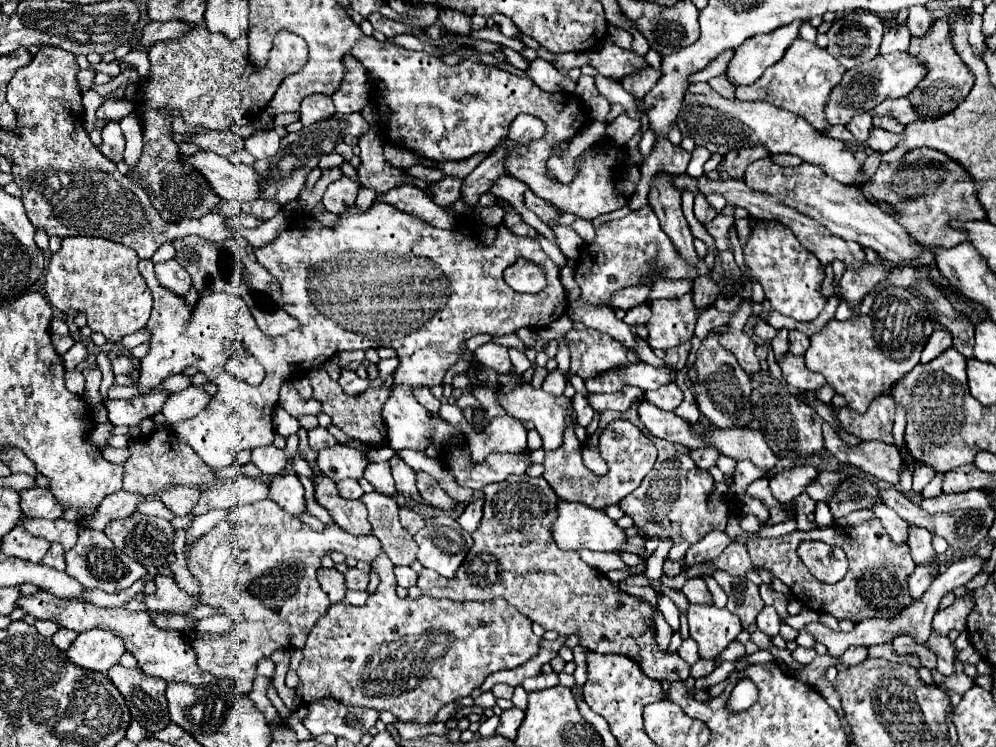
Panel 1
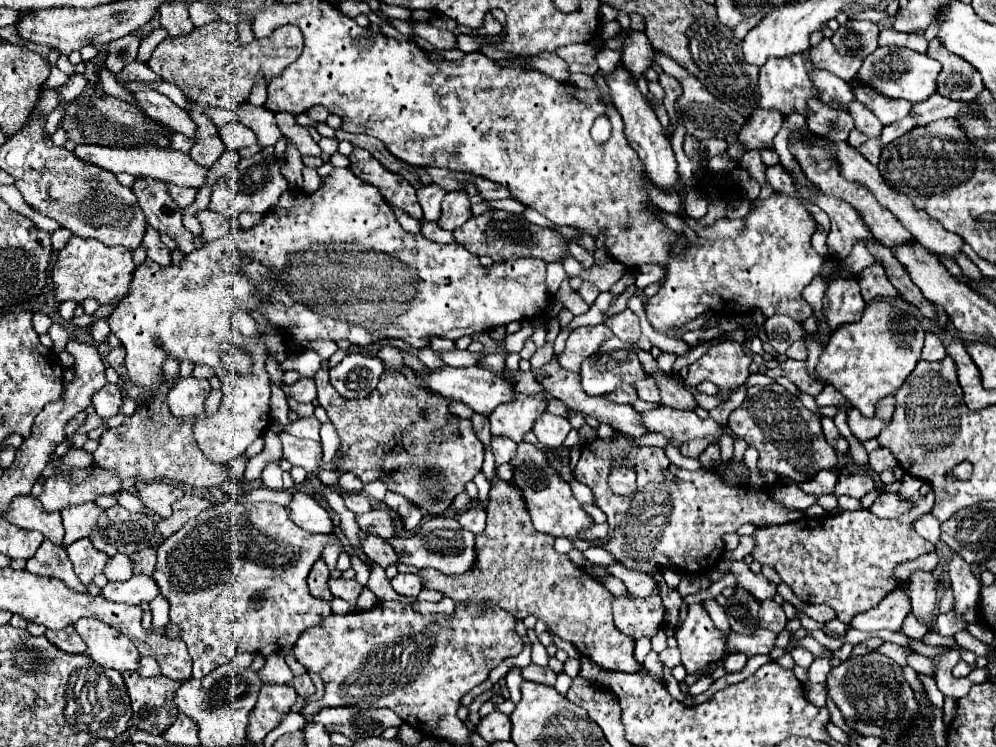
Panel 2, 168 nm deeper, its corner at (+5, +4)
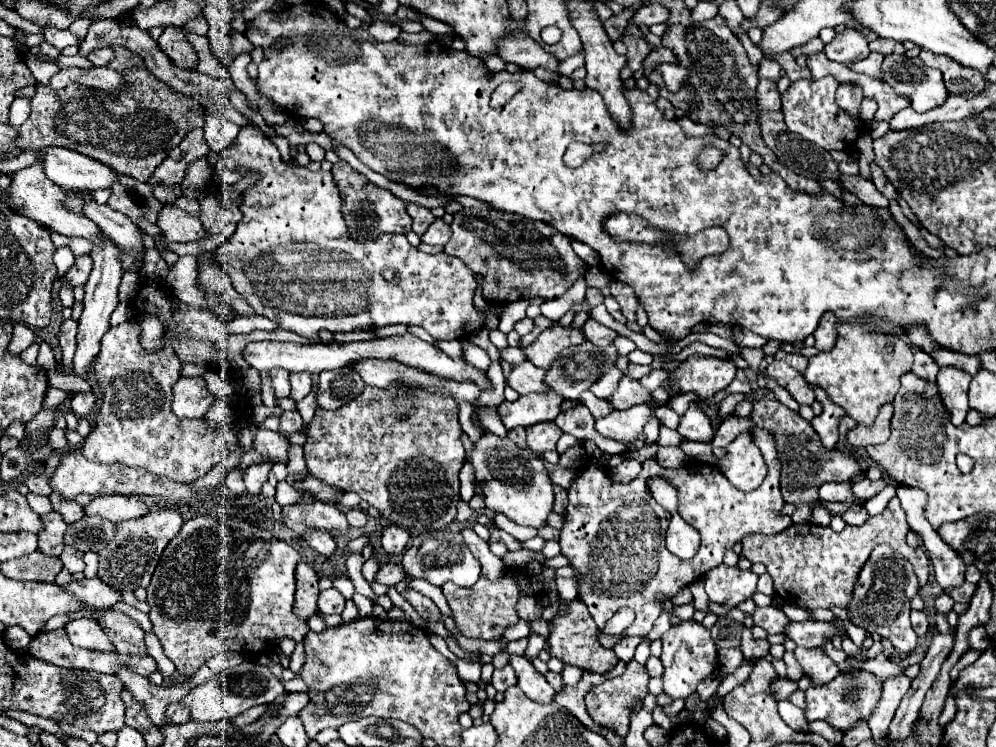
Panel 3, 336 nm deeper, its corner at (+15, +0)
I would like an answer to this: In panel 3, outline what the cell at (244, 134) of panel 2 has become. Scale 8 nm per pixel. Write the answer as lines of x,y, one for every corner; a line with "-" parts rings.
206,116
204,138
206,138
210,150
214,150
216,154
224,152
224,148
228,148
234,142
238,132
240,132
240,126
236,126
230,120
226,120
222,116

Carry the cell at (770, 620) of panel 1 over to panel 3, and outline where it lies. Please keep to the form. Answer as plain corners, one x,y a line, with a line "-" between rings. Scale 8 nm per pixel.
756,606
754,614
752,614
752,620
756,626
764,628
768,634
780,634
784,632
784,626
790,622
782,610
776,610
774,606

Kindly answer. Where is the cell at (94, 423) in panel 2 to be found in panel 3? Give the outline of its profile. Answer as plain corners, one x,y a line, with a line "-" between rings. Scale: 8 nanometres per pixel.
52,428
50,430
50,436
48,436
48,444
56,450
62,450
68,446
68,440
66,440
66,430
64,428

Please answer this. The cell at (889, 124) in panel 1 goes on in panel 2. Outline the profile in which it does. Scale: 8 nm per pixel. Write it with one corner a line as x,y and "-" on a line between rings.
850,80
848,82
850,88
866,88
866,90
858,90
856,92
856,98
866,104
874,114
876,118
886,126
886,124
892,124
896,120
902,120
904,116
910,114
910,108
912,104
906,102
906,100
894,100
894,98
886,98
882,96
880,92
876,90
868,90
866,84
858,84
856,80

